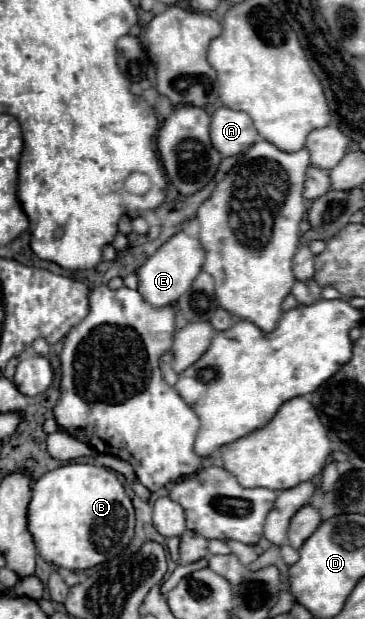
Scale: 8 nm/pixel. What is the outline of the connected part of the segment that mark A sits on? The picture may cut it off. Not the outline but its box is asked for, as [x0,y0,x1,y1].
[211,107,257,157]

